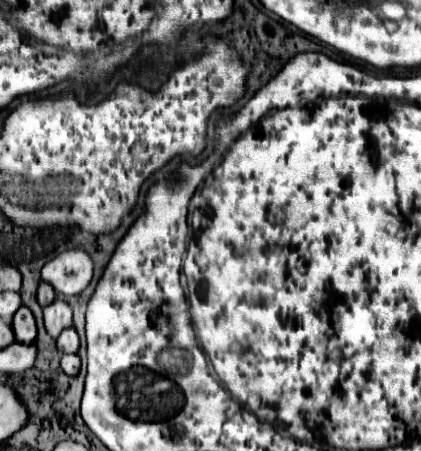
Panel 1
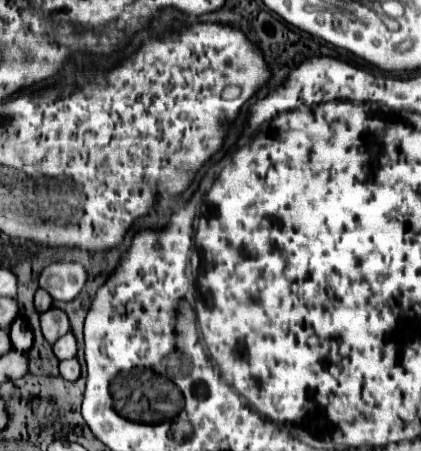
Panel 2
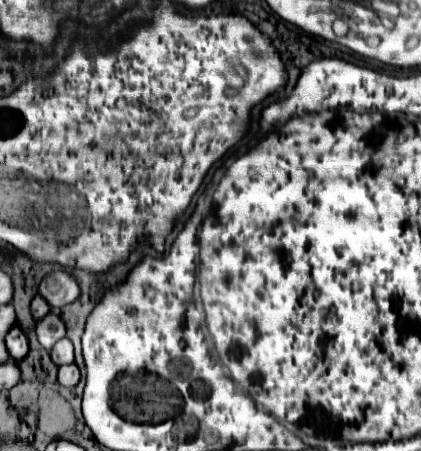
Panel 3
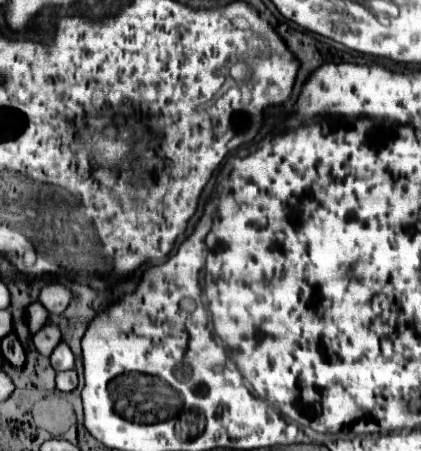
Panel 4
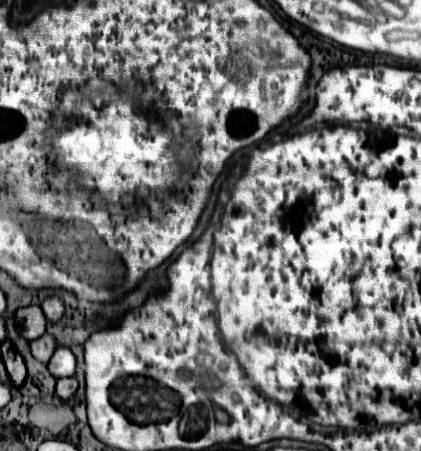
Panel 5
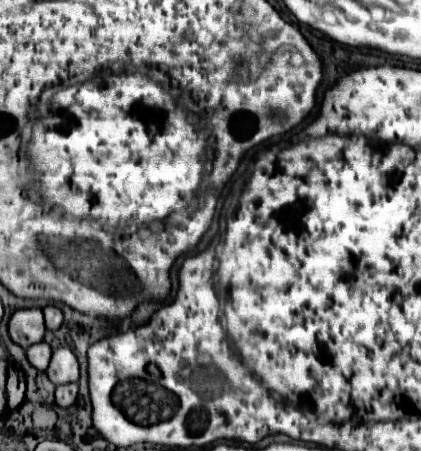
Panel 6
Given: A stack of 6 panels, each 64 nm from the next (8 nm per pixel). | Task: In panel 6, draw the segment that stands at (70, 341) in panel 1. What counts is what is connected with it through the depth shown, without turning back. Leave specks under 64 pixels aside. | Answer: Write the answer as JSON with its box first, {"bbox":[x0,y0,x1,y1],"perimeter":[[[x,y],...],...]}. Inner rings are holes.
{"bbox":[46,348,78,386],"perimeter":[[[58,348],[52,354],[50,366],[46,368],[48,378],[58,386],[66,382],[78,382],[78,360],[70,348]]]}

